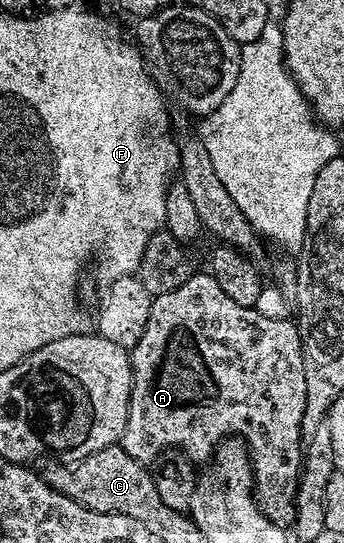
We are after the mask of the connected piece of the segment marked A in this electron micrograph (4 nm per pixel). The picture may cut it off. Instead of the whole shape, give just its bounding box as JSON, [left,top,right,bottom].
[120,273,306,527]

